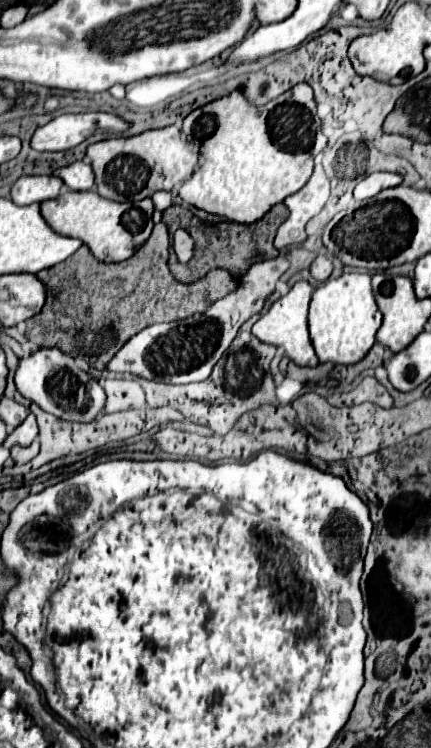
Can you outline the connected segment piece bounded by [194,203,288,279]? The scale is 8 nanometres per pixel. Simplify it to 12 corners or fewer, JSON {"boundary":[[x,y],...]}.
{"boundary":[[276,203],[260,221],[202,223],[196,217],[196,279],[222,267],[240,279],[278,255],[288,217]]}

